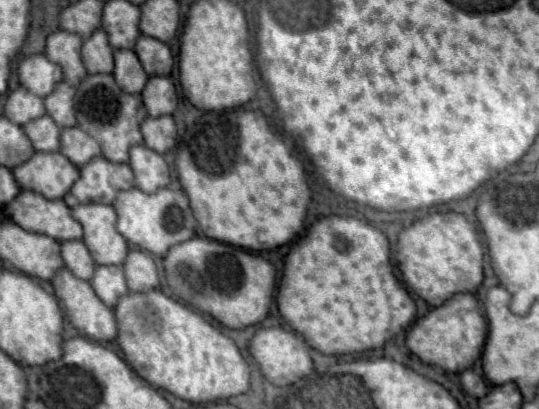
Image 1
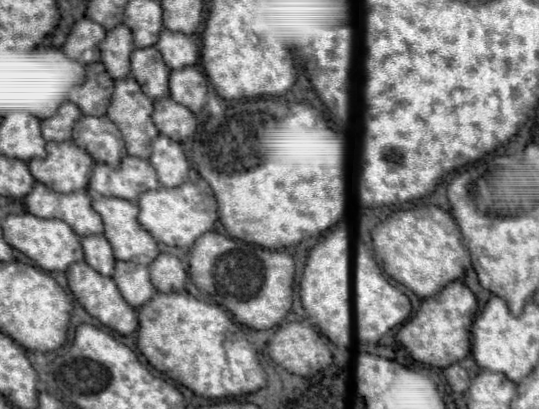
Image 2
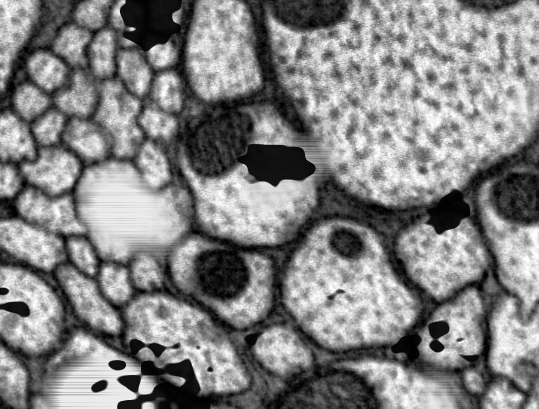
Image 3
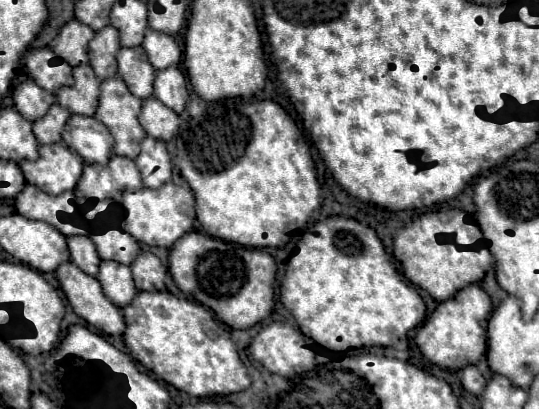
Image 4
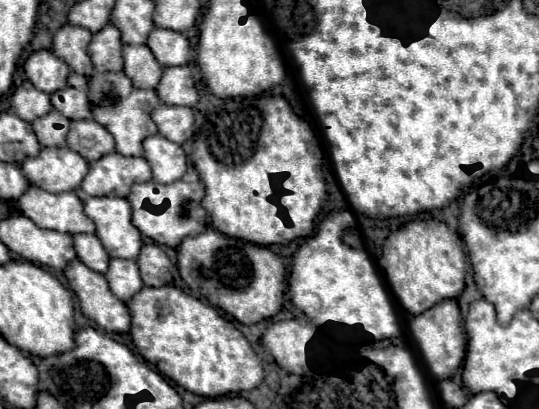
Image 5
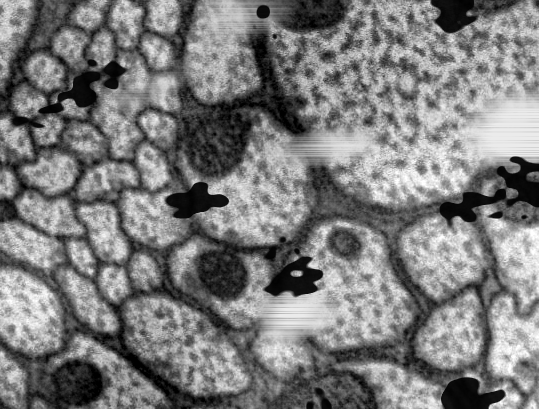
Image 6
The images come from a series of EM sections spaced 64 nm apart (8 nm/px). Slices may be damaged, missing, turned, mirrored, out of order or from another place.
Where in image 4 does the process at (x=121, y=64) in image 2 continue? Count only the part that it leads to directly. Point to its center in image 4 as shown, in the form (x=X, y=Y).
(x=102, y=52)

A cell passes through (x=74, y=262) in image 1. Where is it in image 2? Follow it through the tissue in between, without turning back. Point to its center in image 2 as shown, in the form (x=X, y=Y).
(x=100, y=256)

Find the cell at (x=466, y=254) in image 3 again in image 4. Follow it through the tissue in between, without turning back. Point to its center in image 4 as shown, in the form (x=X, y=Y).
(x=443, y=251)

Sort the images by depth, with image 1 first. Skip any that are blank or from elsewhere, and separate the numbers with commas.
1, 5, 6, 3, 4, 2

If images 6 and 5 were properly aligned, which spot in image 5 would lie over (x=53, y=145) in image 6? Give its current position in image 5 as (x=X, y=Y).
(x=58, y=142)

